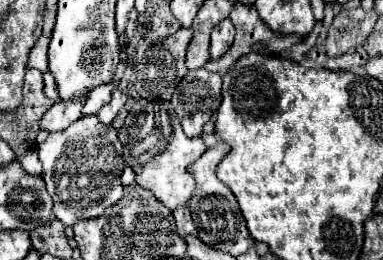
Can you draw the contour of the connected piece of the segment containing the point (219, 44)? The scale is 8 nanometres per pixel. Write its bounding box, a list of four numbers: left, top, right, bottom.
[210,18,234,60]

